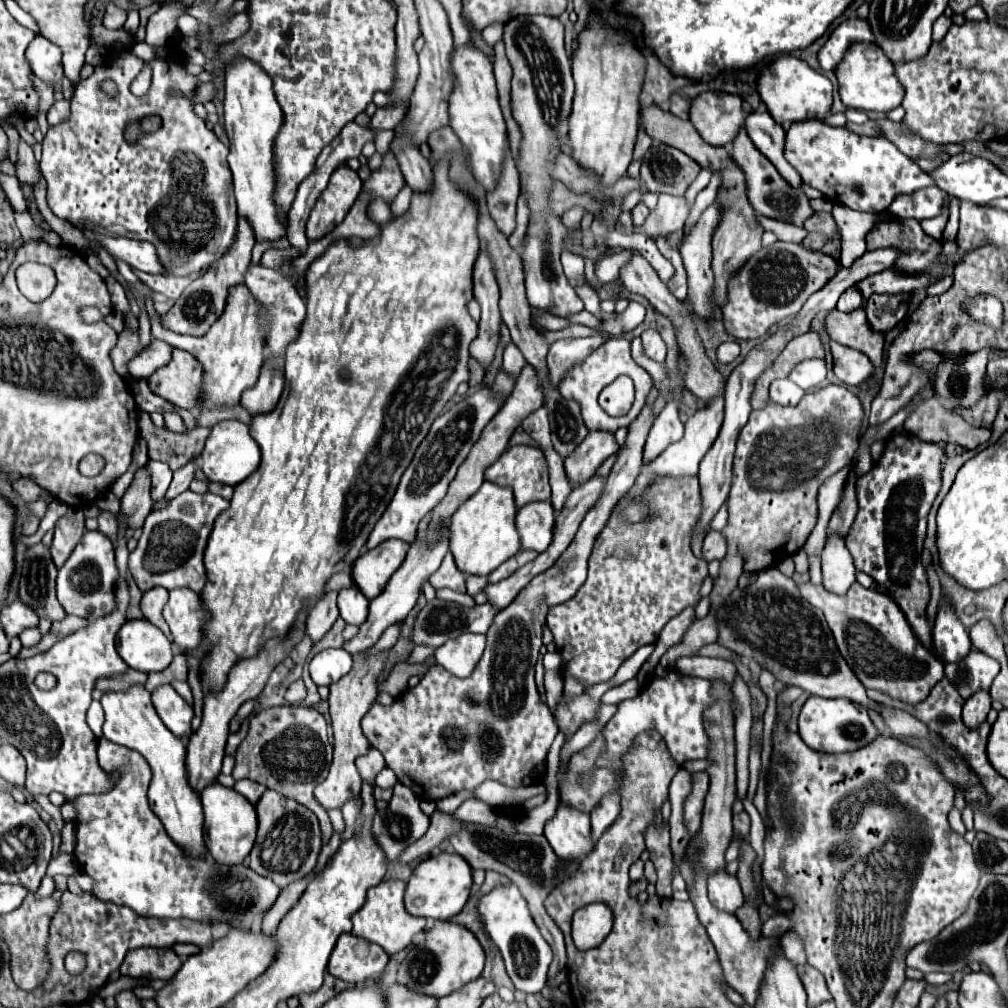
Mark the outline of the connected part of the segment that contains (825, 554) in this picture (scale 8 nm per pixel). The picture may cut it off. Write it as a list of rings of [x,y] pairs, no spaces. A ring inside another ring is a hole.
[[[828,536],[822,550],[822,576],[824,588],[834,594],[844,594],[846,588],[856,580],[856,568],[850,552],[844,546],[844,538]]]

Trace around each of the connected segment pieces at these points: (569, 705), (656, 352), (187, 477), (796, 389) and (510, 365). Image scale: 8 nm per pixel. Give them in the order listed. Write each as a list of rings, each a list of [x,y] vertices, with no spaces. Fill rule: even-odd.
[[[582,692],[580,696],[574,698],[566,698],[566,694],[562,694],[562,698],[556,704],[554,718],[558,722],[560,732],[564,732],[564,736],[570,738],[584,722],[598,718],[598,708],[600,702],[592,700],[588,692]]]
[[[648,328],[648,330],[642,332],[640,338],[642,338],[642,344],[644,344],[644,354],[650,356],[656,362],[664,362],[664,358],[666,358],[666,344],[664,344],[660,332],[654,330],[654,328]]]
[[[198,458],[190,460],[190,462],[188,462],[188,464],[184,464],[182,468],[178,468],[178,470],[174,472],[174,480],[172,480],[172,484],[170,484],[168,492],[166,492],[166,498],[174,498],[174,496],[182,494],[184,490],[188,490],[190,482],[194,480],[194,472],[196,472],[198,468],[200,468]]]
[[[774,380],[770,386],[770,398],[782,406],[794,406],[802,400],[804,390],[792,380]]]
[[[510,342],[506,346],[503,353],[502,368],[507,374],[519,376],[522,368],[527,364],[522,352],[518,350],[518,346],[514,342]]]

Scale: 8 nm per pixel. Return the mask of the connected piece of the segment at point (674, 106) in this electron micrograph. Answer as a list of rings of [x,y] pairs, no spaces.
[[[672,94],[670,96],[670,112],[682,120],[688,120],[688,110],[690,110],[690,102],[680,96],[680,94]]]

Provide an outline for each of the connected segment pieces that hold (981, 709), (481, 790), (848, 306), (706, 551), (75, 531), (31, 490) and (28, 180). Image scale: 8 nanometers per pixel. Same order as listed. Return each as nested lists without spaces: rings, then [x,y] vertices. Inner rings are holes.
[[[976,690],[964,704],[964,722],[970,726],[970,728],[976,728],[980,722],[986,720],[986,714],[990,712],[990,704],[992,704],[992,698],[990,698],[990,692],[988,690]]]
[[[488,780],[484,784],[480,784],[478,788],[474,788],[474,796],[490,806],[500,806],[504,802],[524,802],[532,796],[544,794],[546,786],[544,784],[534,784],[534,786],[524,786],[524,788],[508,788],[500,782]]]
[[[850,286],[838,300],[838,310],[840,312],[852,312],[852,310],[858,310],[860,306],[864,304],[864,296],[862,292],[856,288],[856,286]]]
[[[710,530],[708,536],[704,538],[704,544],[702,544],[702,558],[706,562],[712,562],[712,560],[722,560],[724,556],[726,556],[724,536],[716,530]]]
[[[68,508],[68,512],[56,522],[54,540],[52,540],[52,560],[56,566],[64,564],[72,554],[76,544],[84,534],[84,512],[78,508]]]
[[[18,478],[18,480],[14,480],[14,482],[12,482],[12,488],[18,490],[20,496],[22,496],[24,500],[28,500],[28,502],[38,500],[38,498],[46,492],[44,488],[40,488],[36,482],[32,482],[32,480],[28,480],[28,478]]]
[[[20,138],[20,144],[18,144],[18,160],[14,164],[16,168],[16,178],[22,182],[22,184],[30,184],[34,186],[34,182],[38,182],[38,162],[34,158],[34,152],[32,148]]]

